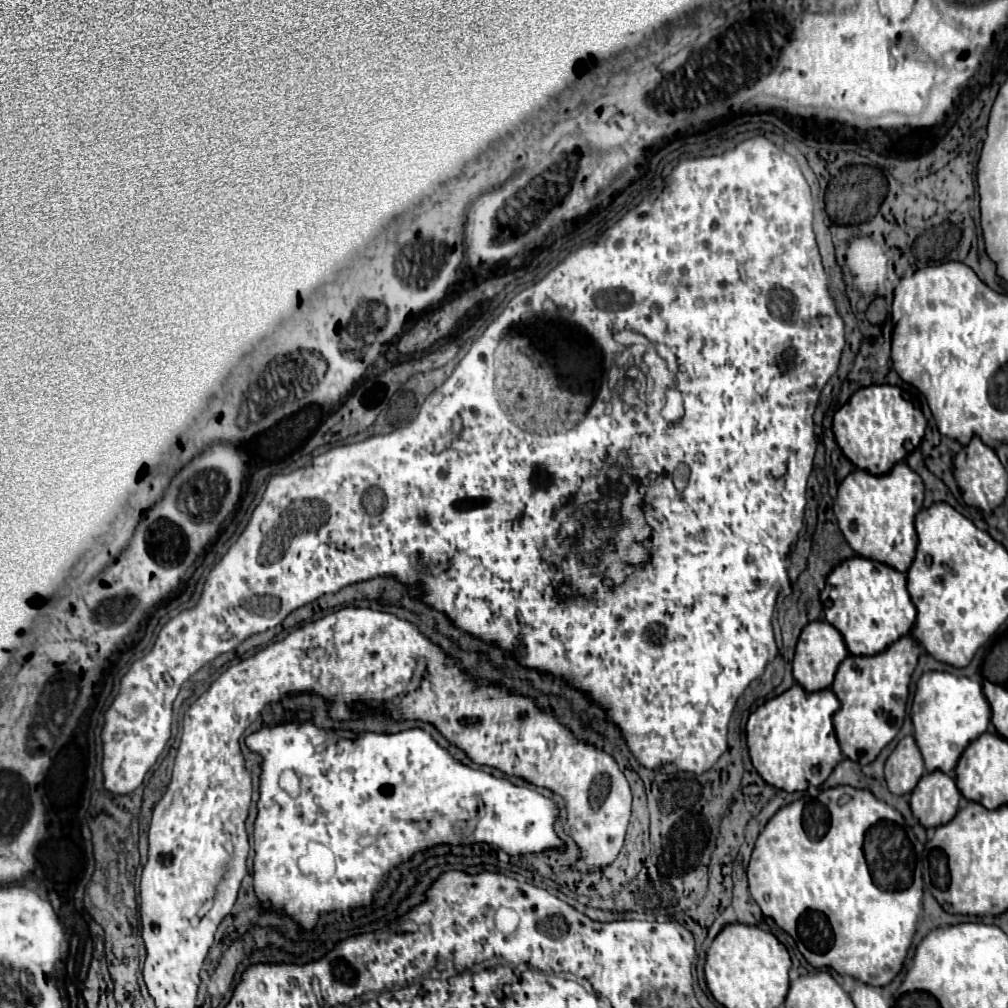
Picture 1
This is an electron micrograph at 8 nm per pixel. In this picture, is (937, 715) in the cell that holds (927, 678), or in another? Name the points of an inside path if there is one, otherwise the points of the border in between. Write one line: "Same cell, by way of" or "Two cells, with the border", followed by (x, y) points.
Same cell, by way of (928, 689), (936, 709), (940, 713)

